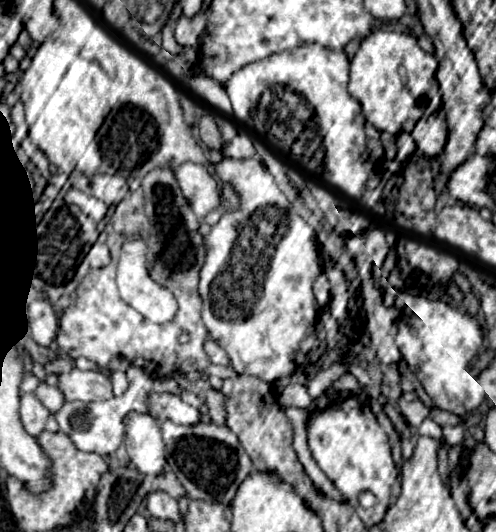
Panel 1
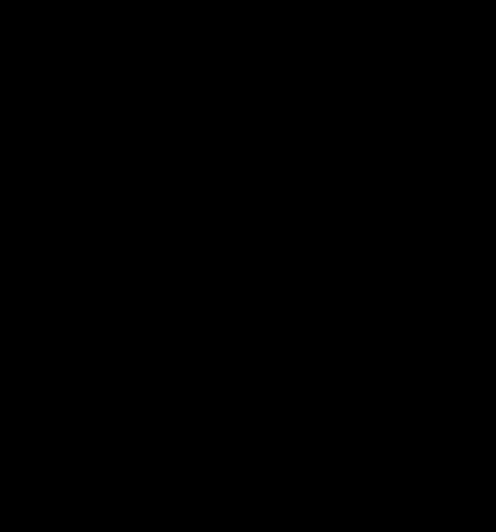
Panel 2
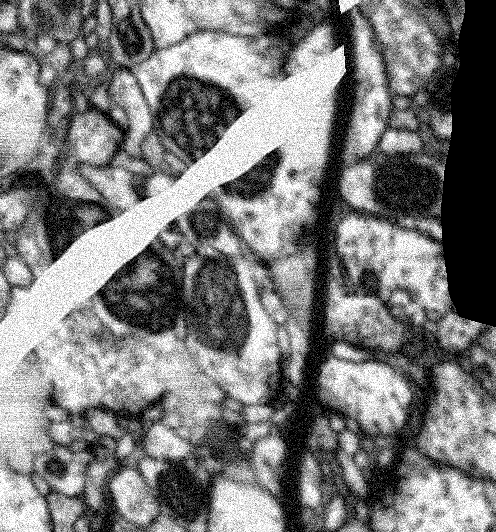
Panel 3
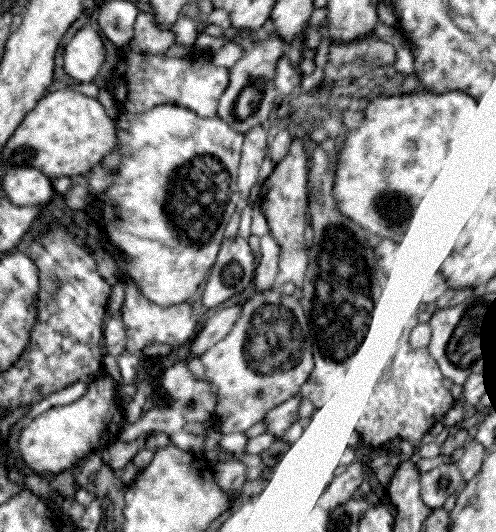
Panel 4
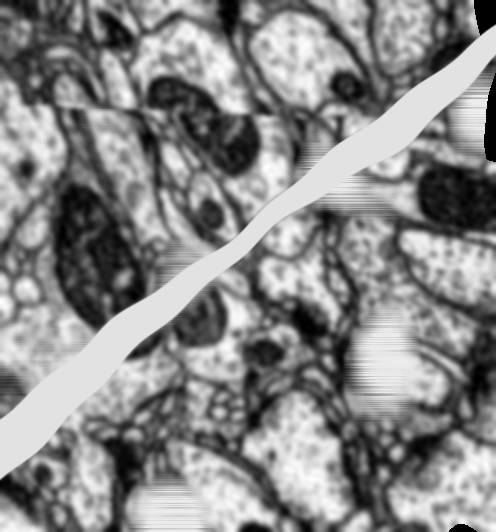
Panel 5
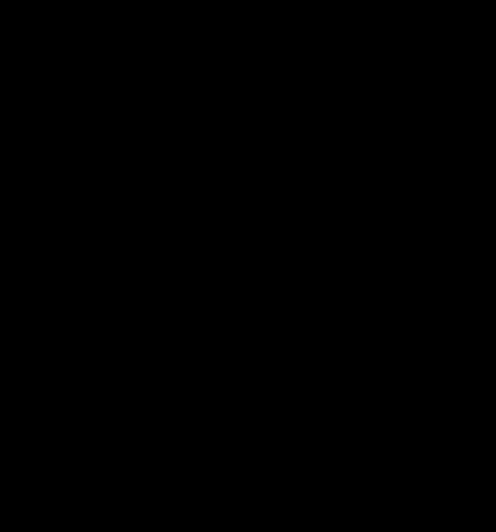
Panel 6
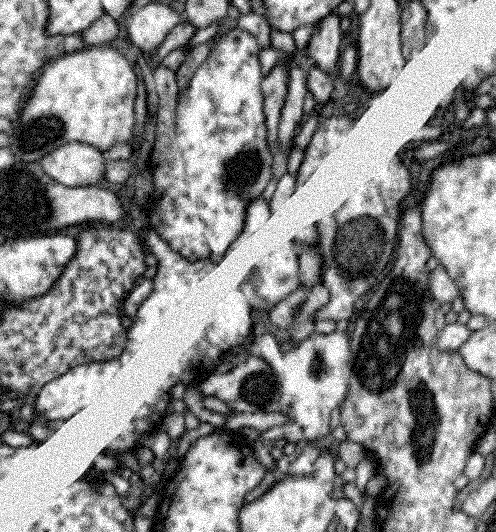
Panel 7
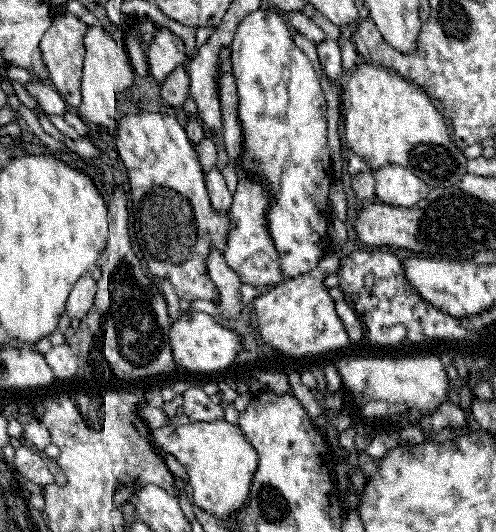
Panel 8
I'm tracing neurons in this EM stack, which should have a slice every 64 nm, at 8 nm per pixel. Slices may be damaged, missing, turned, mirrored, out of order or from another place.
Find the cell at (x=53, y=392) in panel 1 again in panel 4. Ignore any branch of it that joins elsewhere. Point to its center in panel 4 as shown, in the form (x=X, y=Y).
(x=423, y=466)

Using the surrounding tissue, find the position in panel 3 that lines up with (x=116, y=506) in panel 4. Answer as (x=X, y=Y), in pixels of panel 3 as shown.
(x=323, y=466)

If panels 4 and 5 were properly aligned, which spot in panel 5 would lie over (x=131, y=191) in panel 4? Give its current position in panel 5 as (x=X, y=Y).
(x=283, y=124)

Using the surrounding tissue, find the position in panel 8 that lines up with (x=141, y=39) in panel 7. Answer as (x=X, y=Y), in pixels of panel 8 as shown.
(x=348, y=23)

